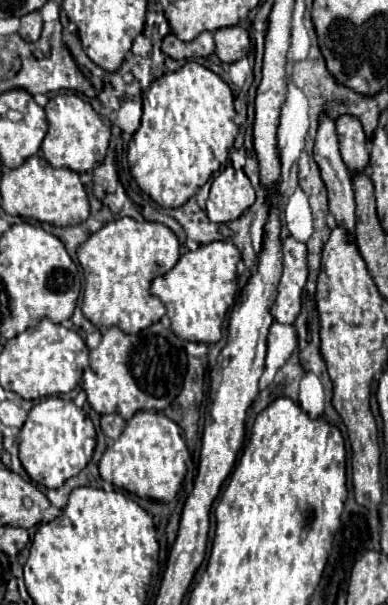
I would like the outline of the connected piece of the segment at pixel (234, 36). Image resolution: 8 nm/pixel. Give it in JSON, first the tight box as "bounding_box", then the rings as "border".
{"bounding_box":[213,26,249,62],"border":[[[229,26],[229,28],[219,28],[213,32],[215,38],[215,54],[219,56],[221,62],[235,62],[249,52],[249,34],[241,26]]]}

